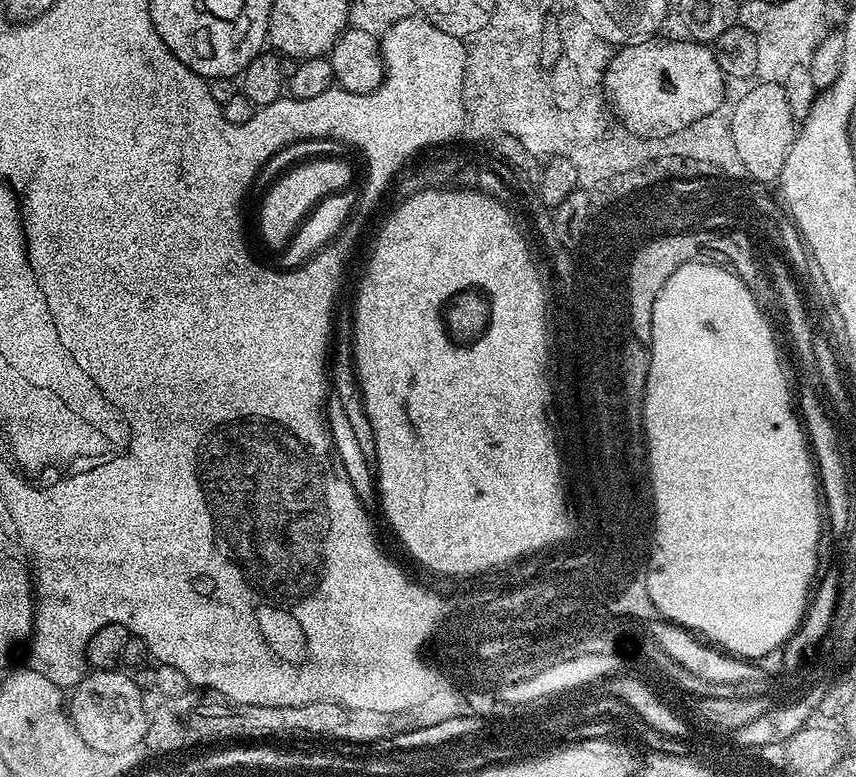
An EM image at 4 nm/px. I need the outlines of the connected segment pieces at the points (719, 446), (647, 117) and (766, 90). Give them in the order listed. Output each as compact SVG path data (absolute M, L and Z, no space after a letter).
M716 262L683 263L667 278L654 302L652 361L644 387L644 423L646 431L652 432L654 502L660 504L660 536L656 539L654 558L648 563L648 593L653 609L665 621L699 634L705 641L736 658L764 656L788 643L805 618L810 596L788 596L788 600L784 600L784 596L768 592L768 580L804 580L805 586L811 589L820 555L821 495L818 491L818 473L814 467L809 437L794 407L793 393L792 396L788 393L788 380L780 365L780 352L776 349L771 326L763 309L734 271Z
M653 38L640 48L626 44L614 52L608 91L632 128L659 135L680 128L715 108L720 99L720 71L720 56L707 43L691 38Z
M763 82L761 92L750 94L738 106L734 118L734 136L746 166L760 178L772 178L782 164L782 154L788 140L795 137L796 119L790 110L783 83Z

